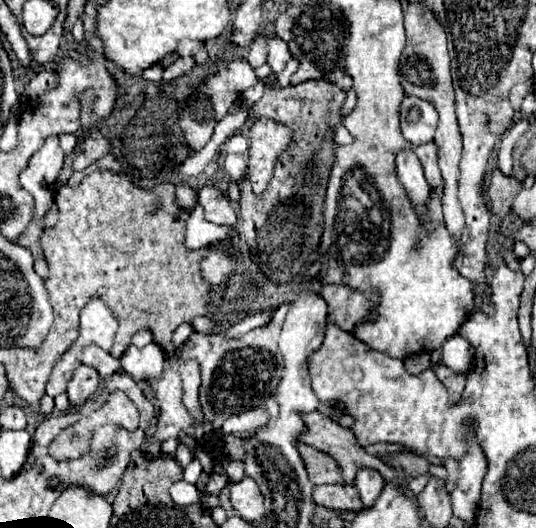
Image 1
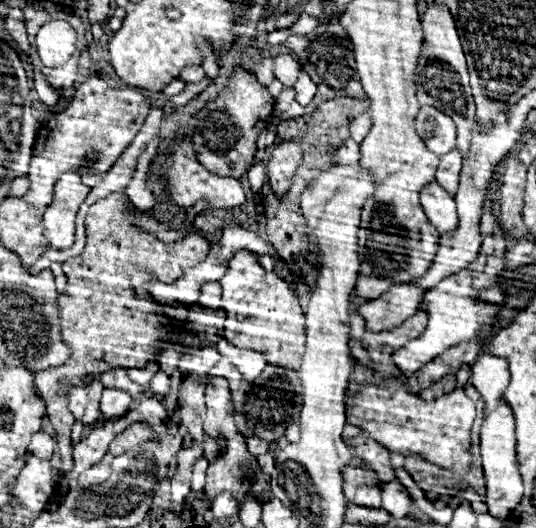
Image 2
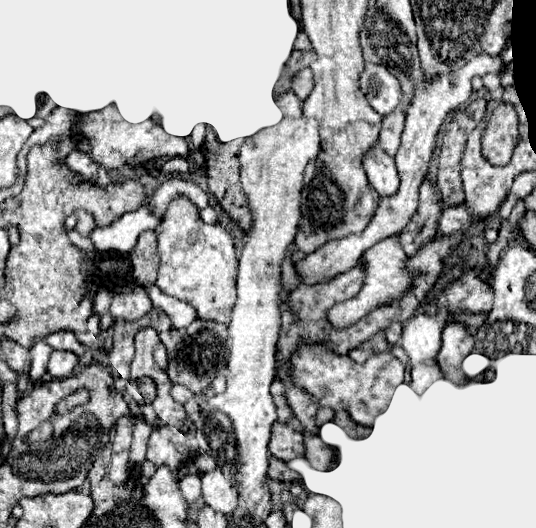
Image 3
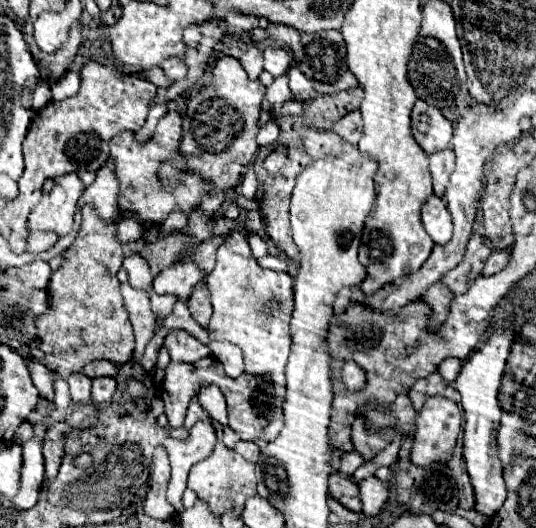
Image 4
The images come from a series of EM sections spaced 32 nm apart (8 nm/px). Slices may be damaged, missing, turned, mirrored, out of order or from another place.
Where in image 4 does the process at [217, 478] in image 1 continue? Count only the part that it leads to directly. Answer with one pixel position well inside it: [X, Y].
[231, 522]

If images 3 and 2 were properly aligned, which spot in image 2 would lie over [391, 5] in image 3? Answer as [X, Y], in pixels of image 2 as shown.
[442, 44]

